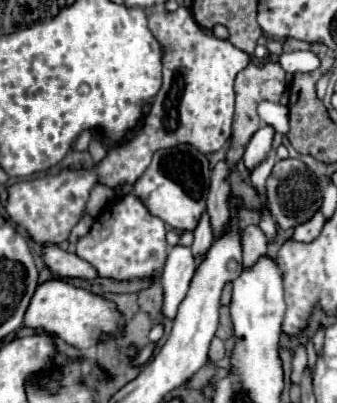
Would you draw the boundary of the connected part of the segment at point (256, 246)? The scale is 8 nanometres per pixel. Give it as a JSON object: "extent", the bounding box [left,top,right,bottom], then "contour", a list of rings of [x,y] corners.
{"extent":[242,227,266,269],"contour":[[[246,227],[242,233],[242,255],[244,255],[244,269],[250,269],[256,265],[260,257],[266,255],[266,237],[260,231],[260,227]]]}

